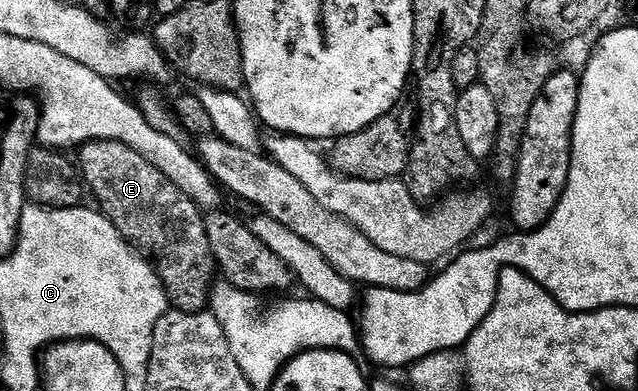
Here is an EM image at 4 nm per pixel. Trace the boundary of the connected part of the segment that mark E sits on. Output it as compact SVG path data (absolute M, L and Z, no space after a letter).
M98 139L92 143L82 144L78 150L80 151L77 166L93 199L99 202L96 203L98 210L106 215L107 220L123 234L123 238L131 244L132 248L138 249L144 256L153 260L170 302L180 311L208 310L213 290L211 270L214 272L217 264L211 253L205 215L198 204L183 193L169 177L141 157L137 149L121 141Z

